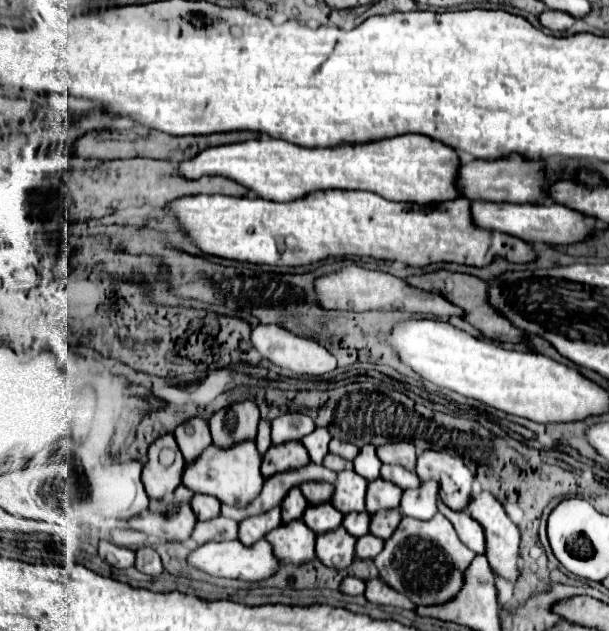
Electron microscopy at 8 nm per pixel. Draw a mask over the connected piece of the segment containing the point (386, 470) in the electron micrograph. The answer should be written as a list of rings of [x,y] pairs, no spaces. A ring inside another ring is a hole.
[[[382,464],[380,476],[382,476],[384,480],[394,482],[394,484],[400,486],[402,490],[414,488],[414,486],[418,486],[418,482],[420,482],[420,478],[418,478],[416,472],[410,472],[410,470],[406,470],[406,468],[402,468],[402,466],[390,466],[390,464]]]

